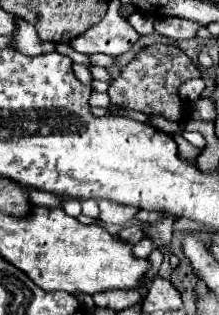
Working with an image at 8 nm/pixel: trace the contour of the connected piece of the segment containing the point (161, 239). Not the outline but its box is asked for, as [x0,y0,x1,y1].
[143,216,174,249]

